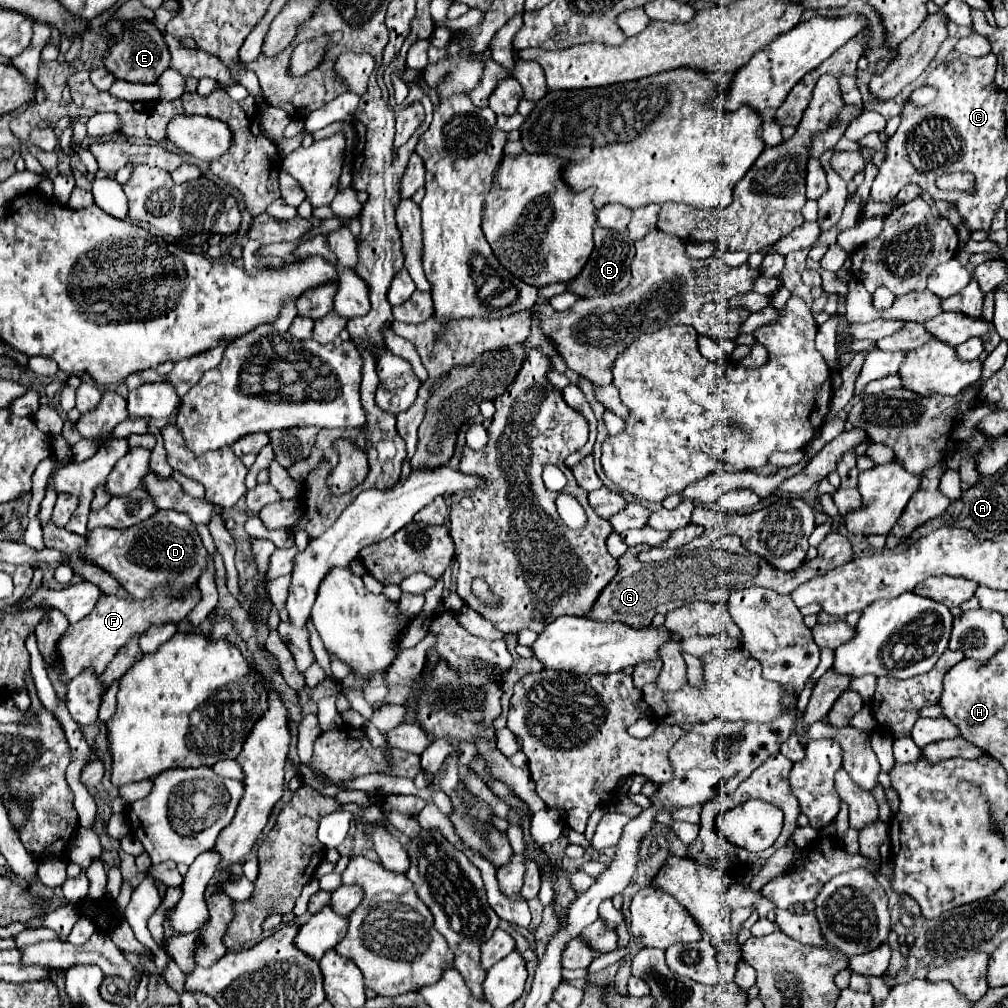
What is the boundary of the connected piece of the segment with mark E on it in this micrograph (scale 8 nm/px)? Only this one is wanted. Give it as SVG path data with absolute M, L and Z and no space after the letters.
M125 21L123 39L115 49L109 51L105 67L115 75L115 79L129 83L155 83L157 77L169 67L169 49L163 41L163 33L147 21Z

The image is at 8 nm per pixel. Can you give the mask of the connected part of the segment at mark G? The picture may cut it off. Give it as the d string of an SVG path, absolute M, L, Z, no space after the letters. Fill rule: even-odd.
M829 533L817 547L819 555L811 561L805 561L803 565L799 565L797 569L793 571L779 571L775 569L773 565L767 565L767 561L763 561L759 555L747 551L741 543L739 543L739 537L735 535L723 535L719 537L717 541L713 541L711 545L707 547L701 547L701 549L693 549L685 555L677 555L677 557L671 557L667 561L655 561L655 563L641 563L637 559L637 553L639 549L637 547L629 547L627 553L623 557L619 557L619 573L613 577L613 581L599 593L597 601L593 603L593 607L585 613L585 617L591 617L595 621L619 621L619 623L625 623L625 625L631 625L633 629L643 629L647 625L651 625L653 617L657 613L661 615L667 615L671 609L679 609L683 605L689 605L693 601L707 601L707 603L725 603L729 593L735 591L735 589L749 589L749 587L769 587L769 589L775 589L777 593L783 593L783 595L791 595L793 589L797 589L801 583L809 581L811 577L817 577L817 575L823 575L827 573L829 569L835 569L839 565L845 565L847 561L851 561L851 545L849 545L849 539L845 535L839 535L839 533Z

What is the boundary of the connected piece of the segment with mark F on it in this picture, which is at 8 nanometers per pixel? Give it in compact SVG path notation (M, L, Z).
M159 587L153 591L153 599L147 601L129 601L129 599L119 599L119 597L107 597L103 595L99 603L93 607L93 611L81 619L75 625L69 625L67 633L59 639L57 653L59 653L59 663L63 667L61 679L67 683L83 669L93 669L93 673L101 675L105 667L113 661L115 653L127 645L131 637L141 637L151 625L163 625L163 623L179 623L185 619L185 615L199 603L201 593L199 589L191 589L183 599L173 599L169 597L165 587Z

